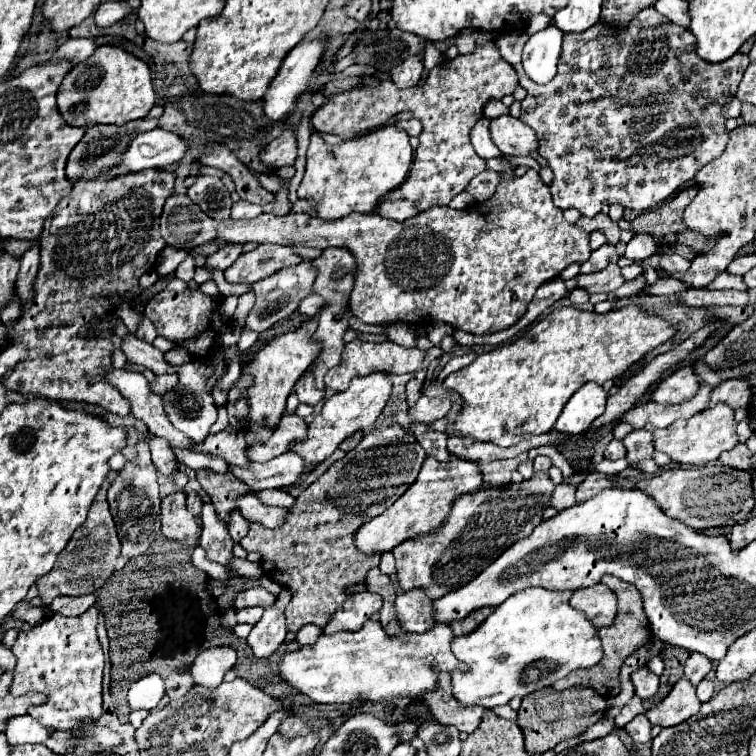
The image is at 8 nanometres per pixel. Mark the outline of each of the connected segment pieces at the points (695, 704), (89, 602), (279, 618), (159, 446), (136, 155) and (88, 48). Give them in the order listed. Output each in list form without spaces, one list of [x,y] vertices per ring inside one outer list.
[[[680,678],[660,704],[646,708],[646,718],[652,724],[668,728],[694,716],[700,710],[700,706],[702,702],[698,702],[696,686],[690,684],[688,678]]]
[[[88,594],[88,596],[58,596],[52,604],[50,604],[50,610],[52,612],[60,612],[64,616],[78,616],[78,614],[84,614],[90,606],[94,606],[96,602],[96,596],[94,594]]]
[[[282,586],[282,592],[278,594],[278,602],[264,610],[262,620],[252,628],[248,636],[248,644],[256,658],[268,658],[272,656],[278,646],[286,640],[286,626],[284,626],[284,608],[290,602],[292,592]]]
[[[148,434],[148,438],[150,438],[148,446],[152,450],[152,462],[154,462],[156,470],[162,472],[162,474],[170,474],[172,470],[176,470],[178,468],[178,460],[176,460],[172,448],[168,446],[168,442],[162,440],[162,438],[156,438],[152,434]]]
[[[154,128],[146,134],[134,136],[126,154],[122,154],[122,162],[110,170],[98,174],[98,180],[110,180],[118,170],[140,172],[144,168],[162,168],[168,164],[176,164],[184,158],[190,144],[174,132]]]
[[[78,38],[78,40],[66,40],[56,52],[54,58],[68,58],[74,64],[90,58],[94,54],[94,50],[98,48],[98,44],[92,38]]]

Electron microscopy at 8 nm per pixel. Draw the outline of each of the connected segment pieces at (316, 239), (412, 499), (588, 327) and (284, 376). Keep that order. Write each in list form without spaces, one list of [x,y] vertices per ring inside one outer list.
[[[506,162],[506,170],[500,174],[500,184],[494,196],[484,204],[474,204],[466,210],[452,210],[448,206],[430,208],[406,222],[394,222],[380,214],[350,214],[340,220],[322,220],[308,214],[260,214],[250,220],[214,222],[188,198],[170,196],[160,216],[162,238],[174,248],[196,248],[214,238],[224,238],[234,244],[246,242],[272,242],[284,246],[312,246],[328,248],[342,246],[356,256],[356,284],[350,294],[350,310],[366,324],[392,324],[392,322],[422,322],[424,326],[434,322],[446,322],[458,330],[470,334],[494,334],[516,324],[532,302],[534,292],[560,276],[570,264],[582,264],[590,258],[589,233],[564,220],[563,211],[552,204],[548,186],[540,180],[536,170],[528,170],[522,178],[512,178],[514,166]]]
[[[454,454],[444,462],[428,456],[426,462],[422,464],[422,470],[414,486],[410,486],[384,514],[372,518],[358,530],[358,534],[354,536],[358,550],[366,554],[390,552],[394,546],[410,538],[436,532],[445,524],[454,500],[462,494],[478,490],[480,486],[482,486],[482,470],[476,462],[468,462]]]
[[[638,304],[610,310],[606,314],[582,312],[574,306],[556,308],[516,342],[480,354],[470,366],[458,370],[456,374],[450,374],[444,380],[444,388],[452,388],[464,398],[464,410],[460,418],[456,418],[456,432],[498,446],[512,446],[518,444],[520,438],[550,432],[564,404],[582,384],[598,382],[600,386],[604,386],[606,380],[622,376],[632,364],[636,364],[656,346],[670,340],[674,334],[674,324],[670,324],[658,314],[644,310]]]
[[[308,320],[308,322],[304,322],[304,326],[274,338],[256,354],[254,362],[250,362],[246,366],[244,374],[252,374],[256,380],[254,386],[248,390],[248,406],[250,406],[248,420],[258,420],[258,422],[264,420],[270,428],[276,428],[276,424],[280,422],[280,418],[284,414],[288,394],[292,392],[298,378],[308,370],[308,366],[312,366],[312,362],[316,360],[316,354],[322,350],[312,340],[312,334],[316,332],[316,328],[318,328],[318,322]]]

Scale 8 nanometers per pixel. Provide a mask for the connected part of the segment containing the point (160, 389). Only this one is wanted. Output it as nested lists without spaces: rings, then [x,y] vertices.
[[[164,374],[164,376],[156,376],[156,380],[150,384],[152,386],[152,392],[156,392],[156,394],[164,394],[170,386],[176,386],[178,384],[178,380],[176,380],[178,376],[174,376],[174,374]]]

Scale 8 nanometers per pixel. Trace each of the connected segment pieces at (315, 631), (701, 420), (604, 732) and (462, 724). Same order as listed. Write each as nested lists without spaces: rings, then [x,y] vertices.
[[[304,626],[296,636],[298,636],[298,642],[302,646],[312,646],[320,638],[320,634],[322,634],[322,628],[318,628],[318,626]]]
[[[716,404],[714,408],[704,410],[702,414],[696,414],[688,420],[676,420],[668,428],[652,428],[654,434],[654,448],[668,454],[672,462],[684,464],[684,466],[706,466],[710,462],[716,462],[718,456],[726,450],[732,450],[738,444],[736,434],[736,422],[734,422],[734,410],[726,404]]]
[[[604,716],[601,718],[594,726],[590,726],[580,738],[582,741],[590,741],[596,740],[596,738],[604,738],[604,736],[608,736],[612,730],[616,728],[616,724],[614,724],[614,718],[609,718]]]
[[[442,674],[442,682],[438,684],[438,690],[434,694],[428,694],[422,700],[430,706],[434,718],[438,722],[452,724],[460,732],[466,732],[466,734],[472,734],[476,730],[476,726],[480,726],[482,716],[486,712],[486,708],[482,708],[482,706],[462,706],[454,698],[450,678],[446,678],[446,674]]]

